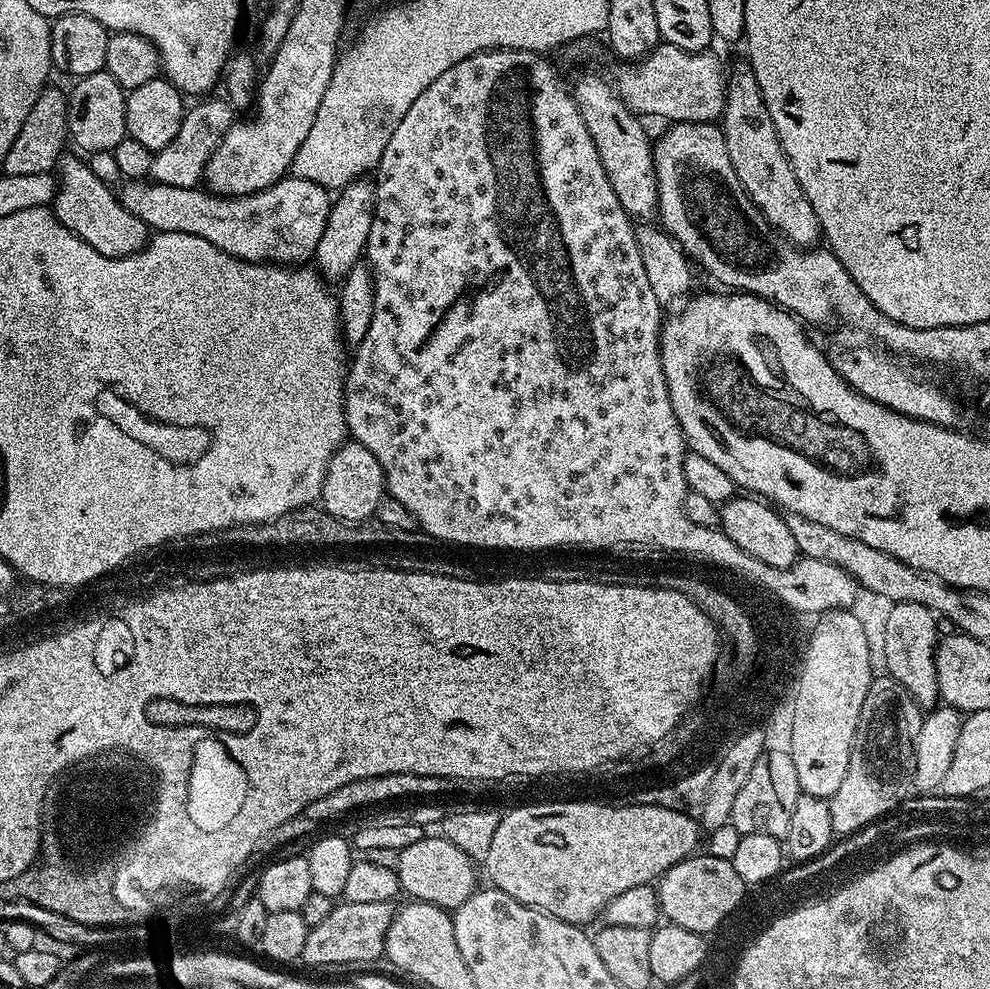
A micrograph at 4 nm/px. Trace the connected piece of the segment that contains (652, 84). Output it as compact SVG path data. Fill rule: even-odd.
M663 42L642 60L624 66L614 76L614 87L620 99L641 118L661 116L664 122L682 124L710 124L724 114L728 77L715 51L687 52Z

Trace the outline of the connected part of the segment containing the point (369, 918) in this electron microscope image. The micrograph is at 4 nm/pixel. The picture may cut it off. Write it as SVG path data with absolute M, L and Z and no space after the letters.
M340 902L332 907L330 915L308 929L303 963L308 964L368 964L384 952L389 943L394 908L389 902Z

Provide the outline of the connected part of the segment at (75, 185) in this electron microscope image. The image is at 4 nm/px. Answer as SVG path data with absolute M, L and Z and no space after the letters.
M71 154L65 155L58 165L56 198L50 207L55 212L58 222L62 226L66 226L66 230L70 230L78 238L82 238L82 242L94 246L94 250L98 250L98 254L111 260L121 260L136 252L141 252L145 244L149 243L150 229L147 224L142 222L142 218L130 214L130 210L126 210L126 206L120 201L119 195L109 185L98 182L98 178L94 178L94 170L90 170L83 159L75 160Z

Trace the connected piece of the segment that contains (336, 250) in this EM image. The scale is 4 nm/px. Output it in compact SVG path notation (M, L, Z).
M364 178L353 180L335 193L330 218L326 222L326 230L322 230L322 238L318 242L314 257L315 267L325 281L343 280L346 274L350 274L354 265L361 263L365 255L376 209L376 189L366 181Z

